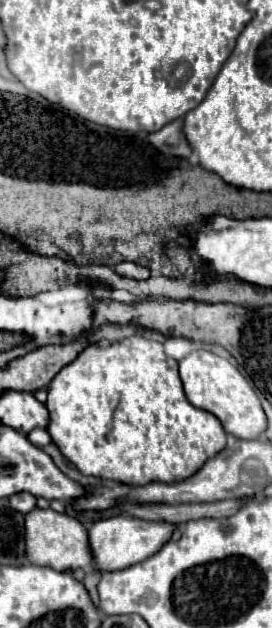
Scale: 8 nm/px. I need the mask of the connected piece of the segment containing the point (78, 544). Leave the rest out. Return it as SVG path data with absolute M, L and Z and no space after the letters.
M35 508L25 516L25 540L27 540L27 560L37 566L49 566L59 572L73 572L77 568L93 568L93 554L87 538L87 528L73 516L59 514L51 508Z

